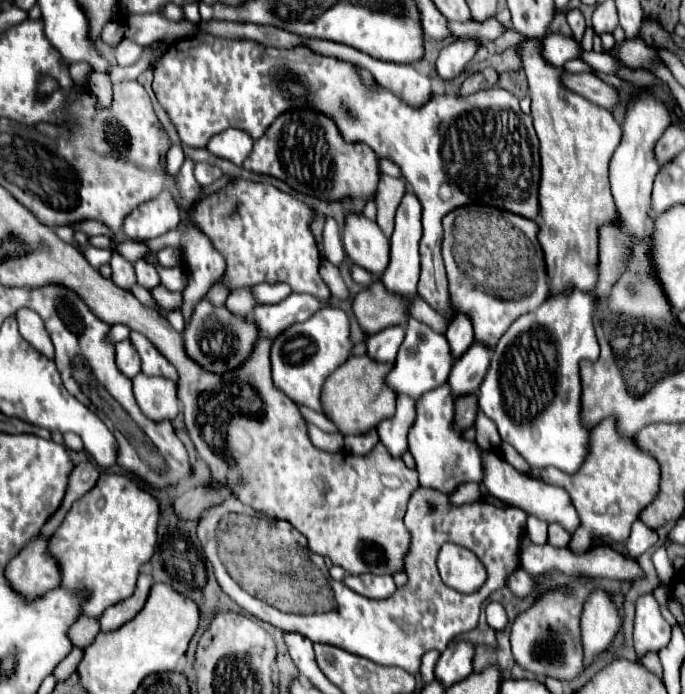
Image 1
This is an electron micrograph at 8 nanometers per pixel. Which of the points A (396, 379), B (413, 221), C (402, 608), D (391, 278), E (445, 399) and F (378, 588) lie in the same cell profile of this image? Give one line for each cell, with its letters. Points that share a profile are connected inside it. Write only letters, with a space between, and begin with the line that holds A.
A
B D
C
E
F

